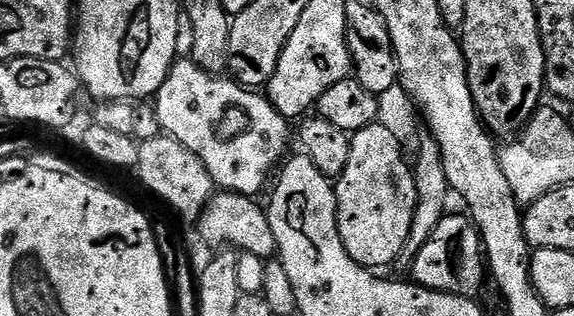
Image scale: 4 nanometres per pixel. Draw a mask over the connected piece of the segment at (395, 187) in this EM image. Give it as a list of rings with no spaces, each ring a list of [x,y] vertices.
[[[366,126],[364,130],[357,130],[351,134],[349,148],[349,164],[345,164],[345,172],[334,183],[337,196],[337,224],[341,232],[341,240],[345,244],[345,252],[357,260],[357,264],[368,268],[387,266],[396,261],[399,253],[405,248],[405,240],[409,236],[409,228],[413,224],[413,212],[417,205],[417,188],[415,176],[409,165],[409,158],[403,155],[404,143],[389,132],[389,128],[380,126]]]

